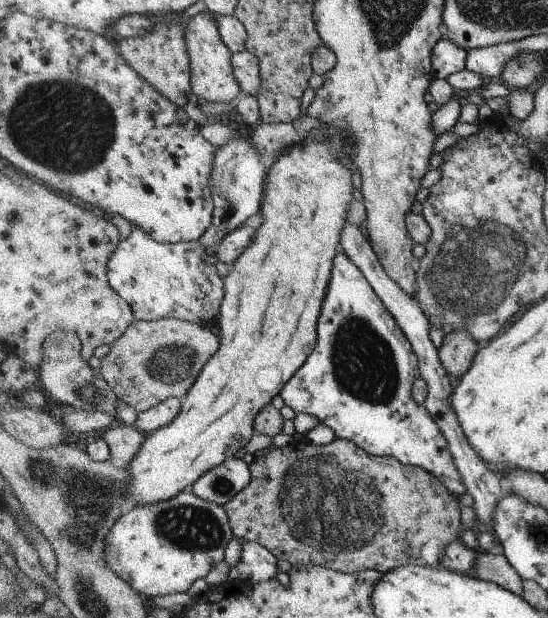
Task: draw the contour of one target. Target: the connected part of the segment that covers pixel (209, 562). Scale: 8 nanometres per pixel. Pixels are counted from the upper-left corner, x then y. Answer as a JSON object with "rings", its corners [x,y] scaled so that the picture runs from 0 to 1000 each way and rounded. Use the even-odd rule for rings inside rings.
{"rings":[[[350,790],[336,793],[328,801],[318,803],[314,807],[297,812],[243,819],[237,827],[215,841],[215,846],[208,851],[208,856],[204,856],[197,867],[193,895],[199,914],[212,927],[217,927],[228,939],[234,939],[250,958],[263,960],[274,968],[292,966],[292,963],[310,963],[310,960],[328,960],[330,956],[349,960],[352,947],[361,937],[380,934],[383,924],[387,924],[387,917],[391,917],[394,911],[405,911],[405,908],[412,905],[412,882],[420,879],[423,869],[429,869],[429,866],[423,866],[423,851],[416,850],[416,837],[412,837],[414,827],[411,819],[403,819],[401,816],[365,804]]]}

